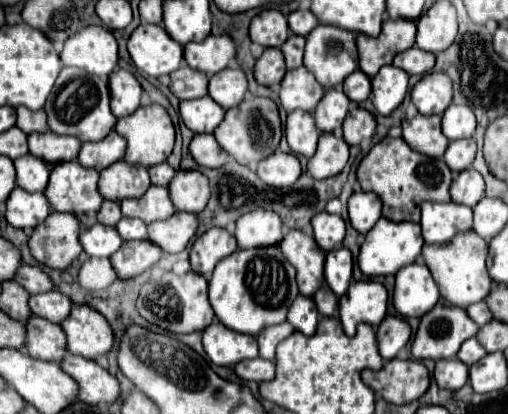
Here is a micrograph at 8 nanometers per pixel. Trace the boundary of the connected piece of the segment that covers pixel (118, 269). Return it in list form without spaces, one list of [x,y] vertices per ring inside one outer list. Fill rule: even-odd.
[[[125,241],[111,257],[111,265],[119,279],[133,279],[151,269],[161,259],[161,249],[151,241]]]

